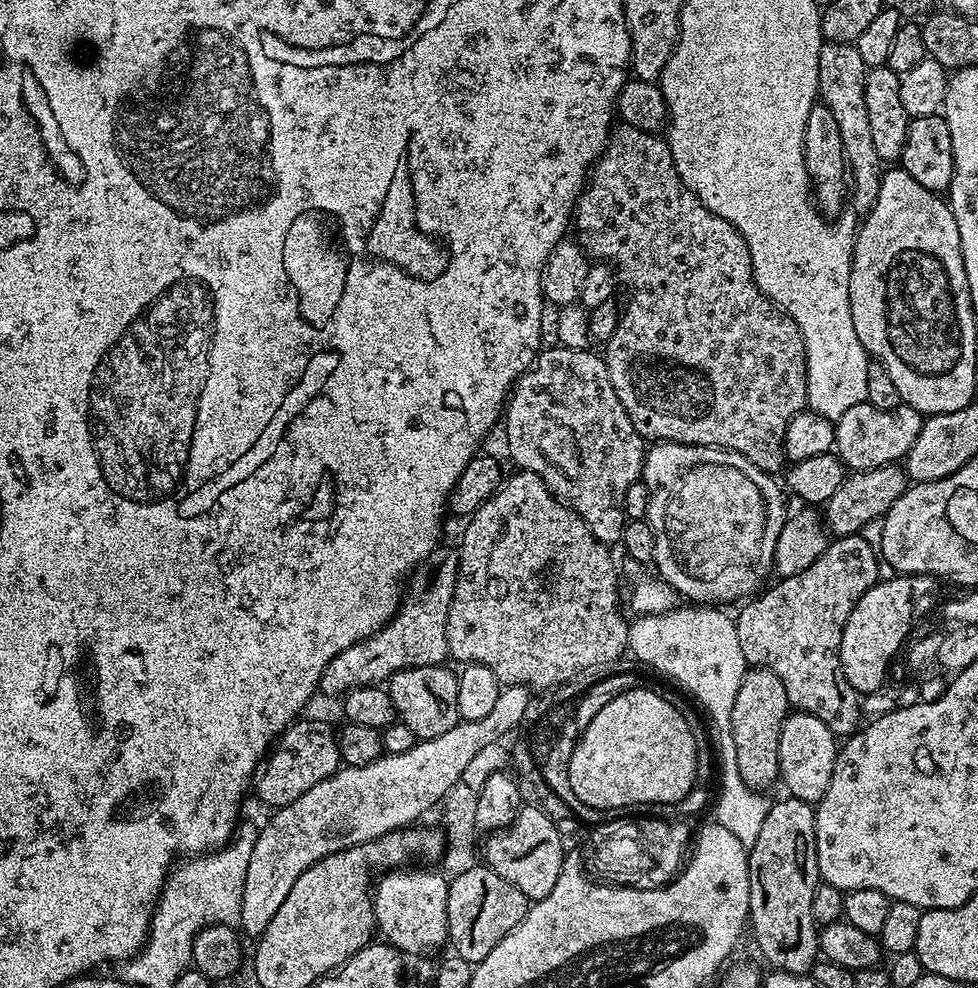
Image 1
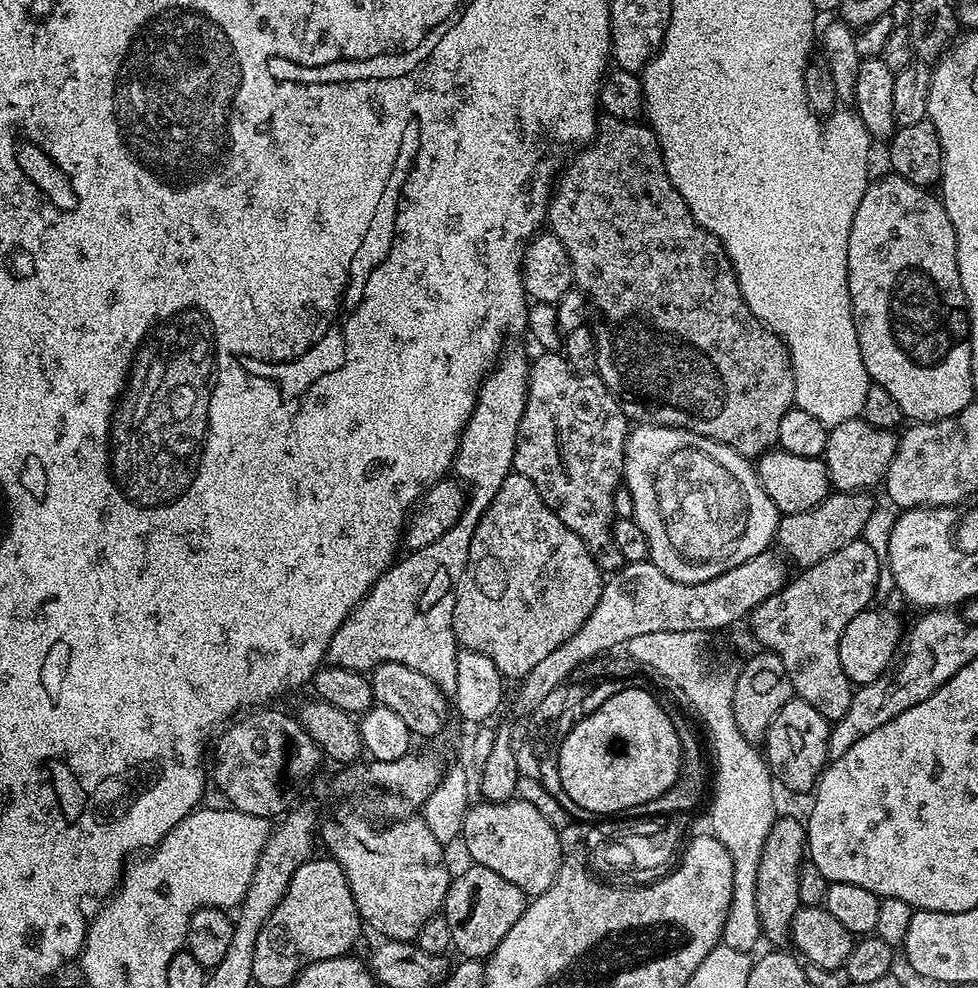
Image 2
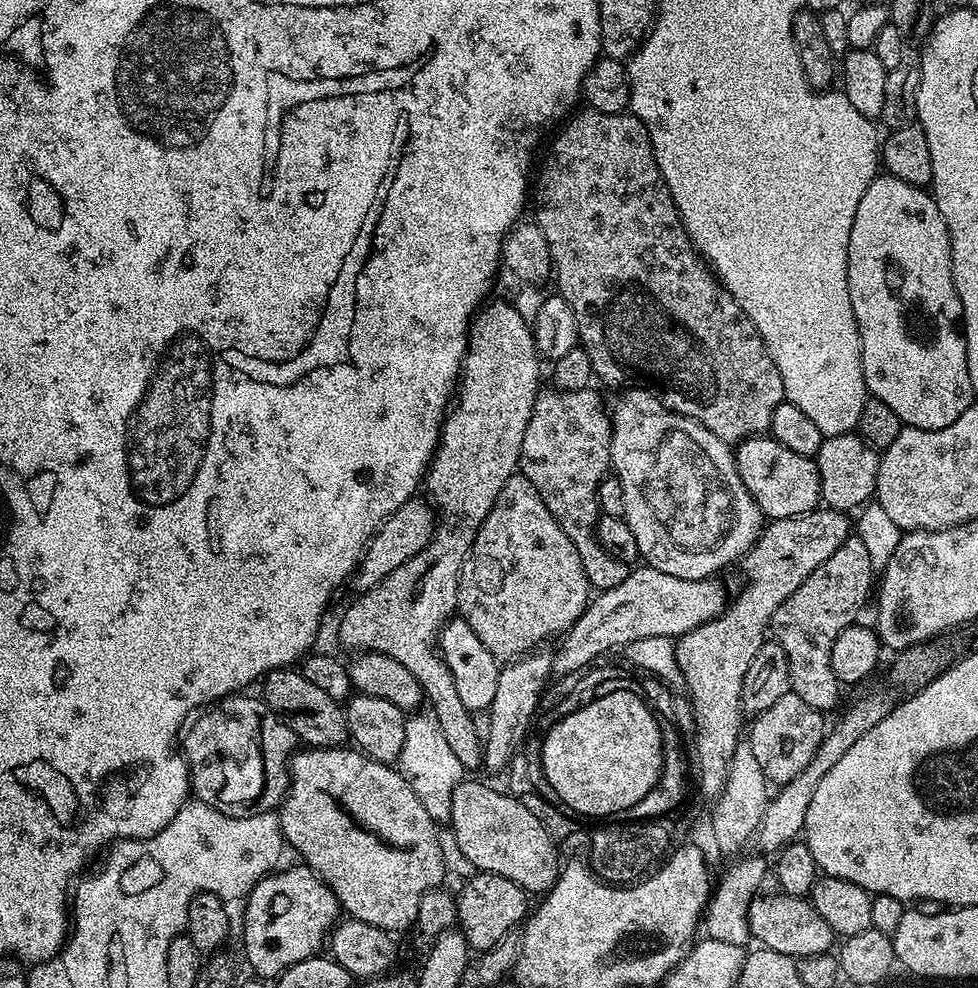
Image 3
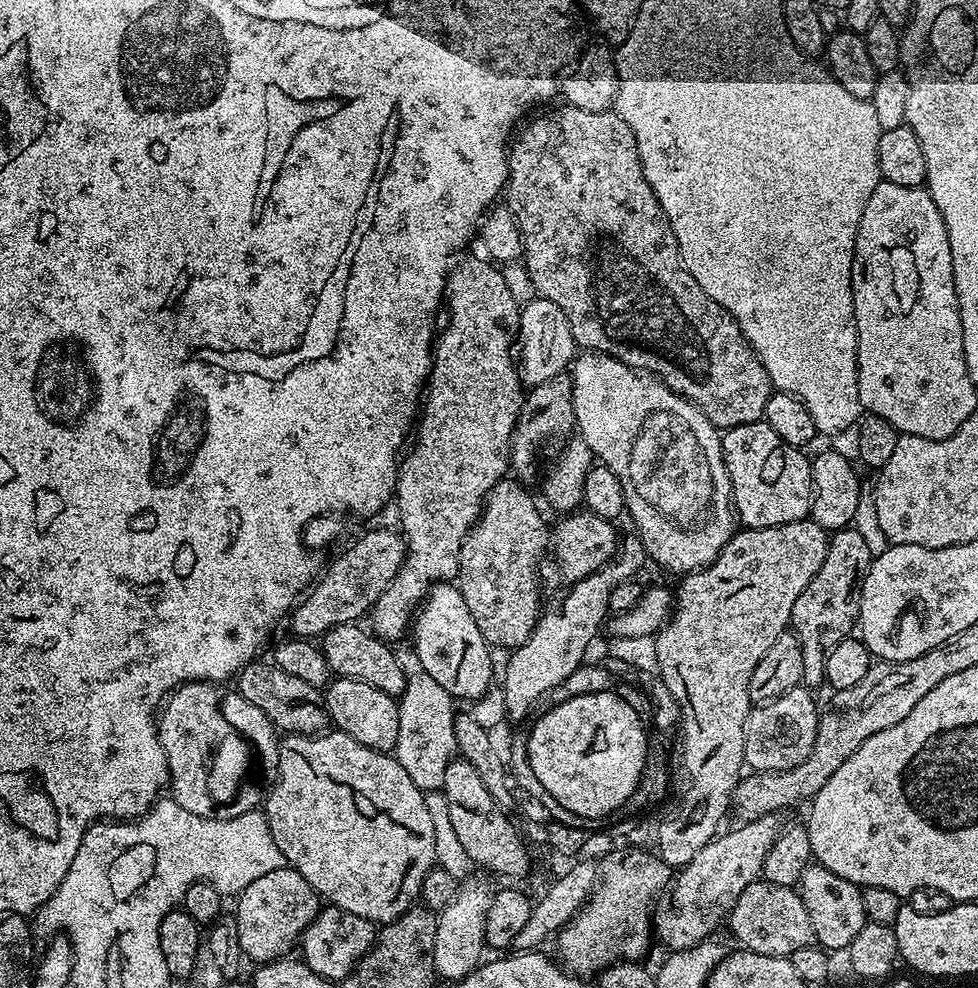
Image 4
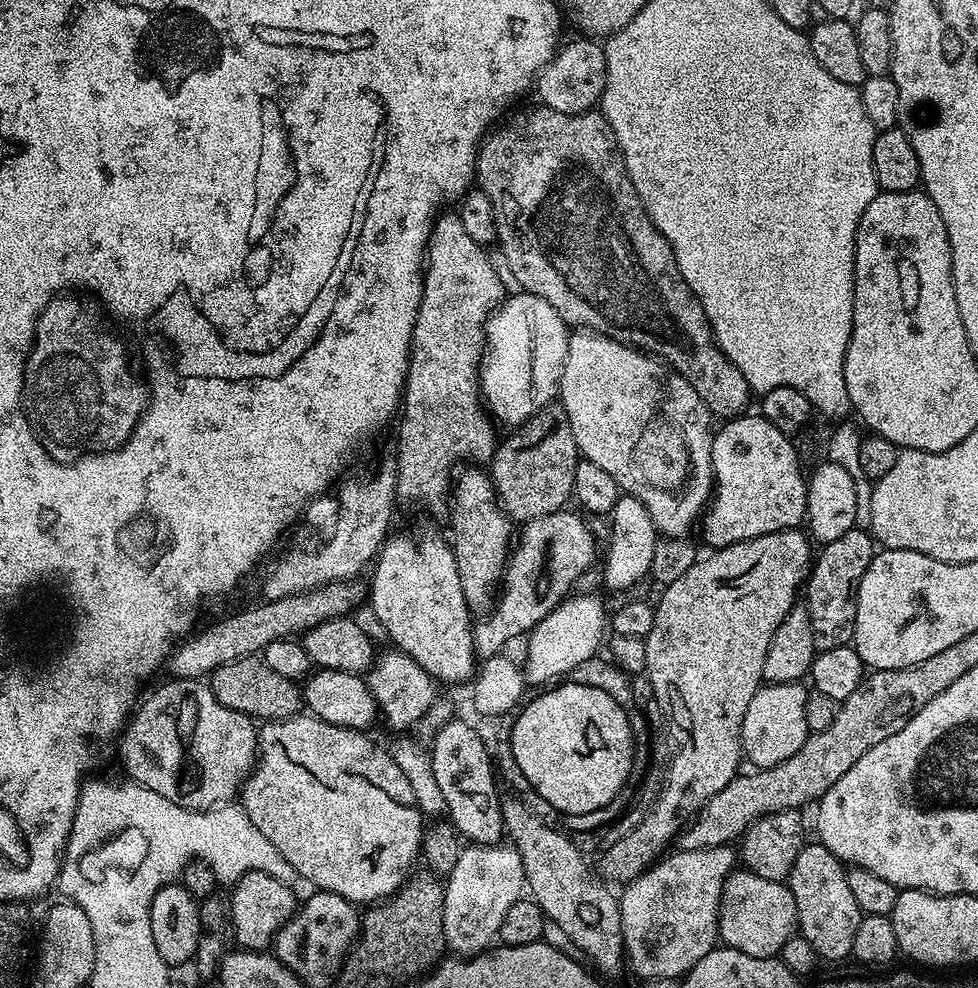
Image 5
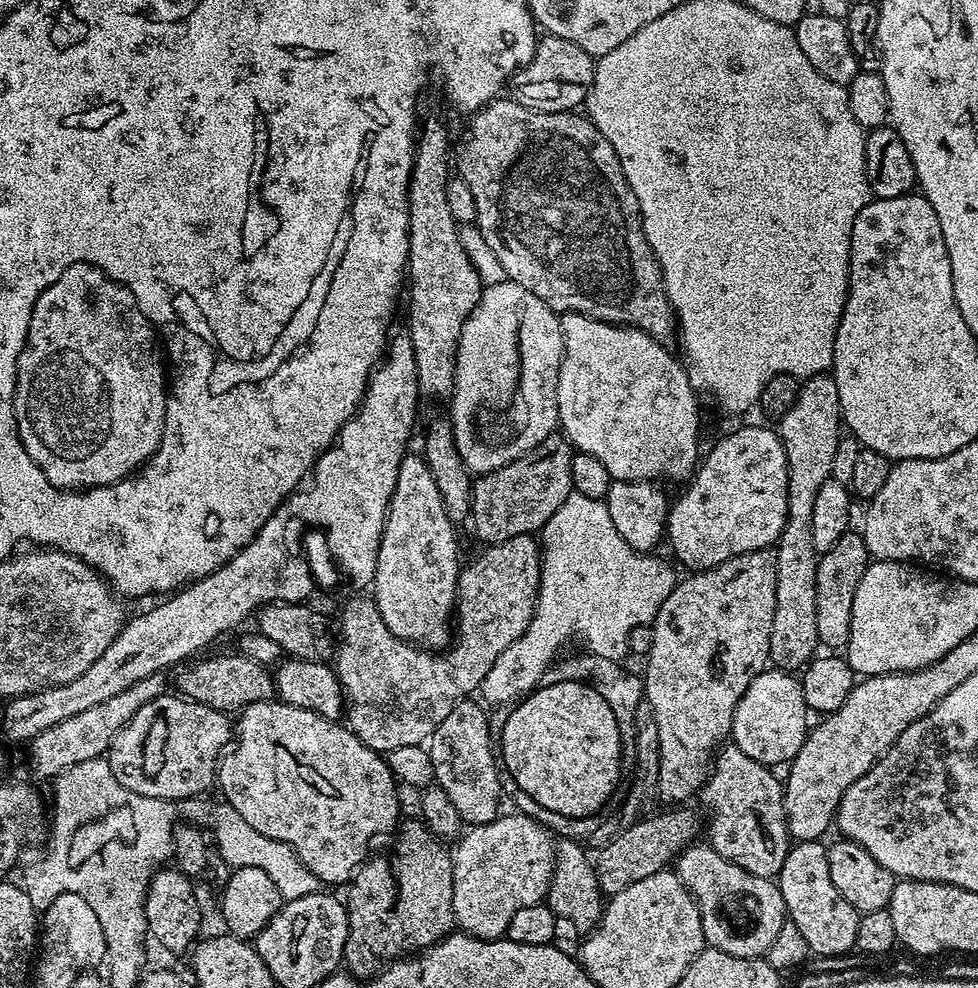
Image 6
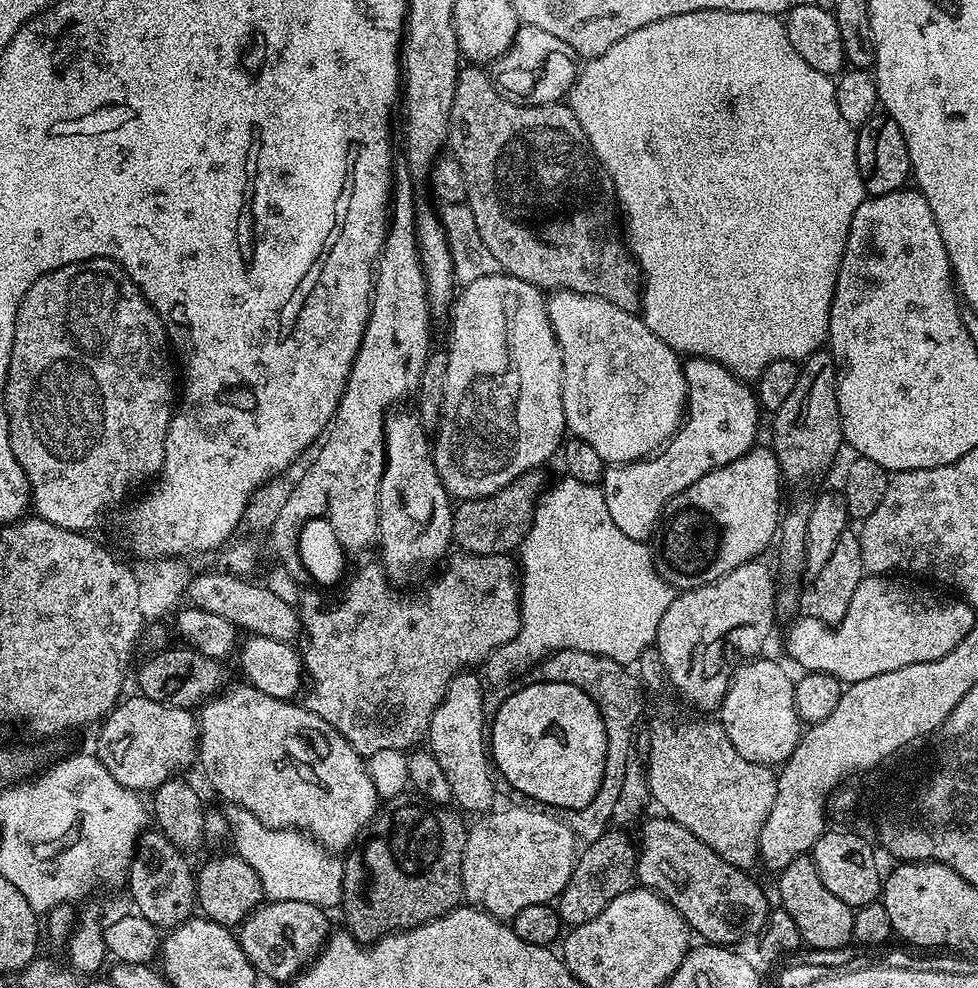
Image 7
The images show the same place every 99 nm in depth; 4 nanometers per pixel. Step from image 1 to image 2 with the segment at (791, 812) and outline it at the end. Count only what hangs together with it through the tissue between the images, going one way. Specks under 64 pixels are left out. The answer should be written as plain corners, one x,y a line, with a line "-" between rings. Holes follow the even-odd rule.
781,815
774,822
770,834
766,834
766,844
762,846
762,862
758,862
758,918
765,937
773,940
773,945
789,939
790,925
794,914
801,908
798,896
800,869
806,860
808,833
803,819

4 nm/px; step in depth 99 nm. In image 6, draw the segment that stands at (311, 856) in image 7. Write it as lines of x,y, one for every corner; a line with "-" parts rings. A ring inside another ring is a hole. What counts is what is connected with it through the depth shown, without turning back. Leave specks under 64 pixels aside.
220,802
220,805
209,814
208,820
216,831
215,847
229,867
235,870
254,866
258,870
266,870
270,882
278,886
281,901
303,898
308,894
321,891
322,885
319,878
296,857
291,844
283,844
274,838
266,838
258,834
258,830
254,830
254,826
250,826
250,822
246,822
246,818
242,818
242,814
238,814
238,810
231,808
227,802

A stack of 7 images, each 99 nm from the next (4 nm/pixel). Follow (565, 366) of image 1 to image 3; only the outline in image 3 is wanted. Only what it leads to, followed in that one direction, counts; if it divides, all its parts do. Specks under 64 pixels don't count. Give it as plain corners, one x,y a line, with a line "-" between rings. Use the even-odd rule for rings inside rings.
592,388
566,392
549,389
537,393
517,467
538,491
563,533
575,543
589,585
600,592
613,589
625,581
630,568
605,551
596,537
596,524
602,515
597,490
611,469
611,417

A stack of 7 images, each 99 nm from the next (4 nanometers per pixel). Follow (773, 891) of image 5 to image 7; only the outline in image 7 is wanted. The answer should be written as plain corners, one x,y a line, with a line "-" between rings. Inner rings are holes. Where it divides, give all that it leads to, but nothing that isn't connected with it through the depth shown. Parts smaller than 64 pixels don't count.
645,819
639,825
637,881
670,901
701,941
736,946
739,940
759,937
770,911
767,894
748,877
745,869
730,866
730,862
718,858
718,854
714,854
706,842
698,842
690,830
673,820
659,819

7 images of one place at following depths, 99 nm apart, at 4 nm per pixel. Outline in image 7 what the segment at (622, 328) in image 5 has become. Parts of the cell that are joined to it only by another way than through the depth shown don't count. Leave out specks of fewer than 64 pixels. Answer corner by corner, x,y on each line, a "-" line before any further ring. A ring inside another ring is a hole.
461,67
460,77
454,90
454,106
450,106
448,144
450,145
450,155
456,159
458,166
462,166
462,178
466,178
466,190
468,191
466,203
468,209
474,214
478,234
482,234
482,242
486,242
486,250
490,250
490,254
494,254
497,265
507,275
518,278
527,284
532,284
535,288
548,294
553,292
581,292
598,298
606,298
606,302
614,302
614,306
618,306
627,312
639,313
641,311
642,277
640,265
633,260
631,252
628,251
627,243
623,239
615,240
610,233
600,232
600,228
607,226
612,211
615,213
618,208
612,179
608,177
608,171
601,166
600,161
593,156
592,147
588,145
586,134
567,103
557,102
555,104
543,104
542,106
515,104
506,98
502,98
499,92
492,87
489,73
483,67

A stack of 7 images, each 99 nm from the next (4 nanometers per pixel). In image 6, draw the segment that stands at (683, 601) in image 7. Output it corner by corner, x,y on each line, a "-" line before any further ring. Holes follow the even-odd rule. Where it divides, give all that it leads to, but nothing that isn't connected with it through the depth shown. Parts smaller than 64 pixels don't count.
765,550
763,552
747,552
741,556
735,556
730,558
726,562
722,562
718,566
714,566
710,570
705,572
693,572
691,574
685,575
675,586
674,590
670,590
670,594
666,598
666,602
662,602
662,606
658,610
655,620
651,623
651,628
653,630
653,646
647,654
644,672
642,671
642,679
644,683
644,695
646,697
647,707
650,709
654,722
658,726
658,738
656,739
660,743
660,773
658,774
658,796
662,801
665,800
665,805
668,806
680,806
688,799
695,797
699,793
700,789
704,786
704,781
708,779
708,774
710,771
710,765
718,751
718,749
729,739
732,730
732,719
734,718
734,710
738,706
738,702
742,698
742,694
746,694
746,686
750,686
750,682
754,682
754,678
758,678
758,674
762,674
769,667
770,661
768,655
770,654
770,626
774,626
774,594
776,593
776,558
771,551

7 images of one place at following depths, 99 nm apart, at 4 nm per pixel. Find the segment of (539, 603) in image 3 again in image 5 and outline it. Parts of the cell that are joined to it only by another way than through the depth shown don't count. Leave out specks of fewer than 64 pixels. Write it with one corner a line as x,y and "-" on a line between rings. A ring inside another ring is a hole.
468,466
460,471
455,473
454,483
450,488
450,500
452,496
450,543
454,562
458,566
458,578
462,578
462,594
468,603
468,611
473,614
484,614
493,607
492,587
495,584
497,587
498,577
507,563
510,541
514,536
514,524
496,499
496,491
492,488
487,471
476,466

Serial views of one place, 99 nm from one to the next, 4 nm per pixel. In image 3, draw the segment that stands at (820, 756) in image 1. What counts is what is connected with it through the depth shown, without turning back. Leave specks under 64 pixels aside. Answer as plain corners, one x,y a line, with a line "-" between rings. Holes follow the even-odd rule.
788,691
770,710
761,712
751,721
752,733
747,733
746,743
754,750
754,758
758,758
758,766
762,766
762,774
773,785
789,784
806,766
810,766
810,758
818,750
826,735
825,717
815,712
798,694

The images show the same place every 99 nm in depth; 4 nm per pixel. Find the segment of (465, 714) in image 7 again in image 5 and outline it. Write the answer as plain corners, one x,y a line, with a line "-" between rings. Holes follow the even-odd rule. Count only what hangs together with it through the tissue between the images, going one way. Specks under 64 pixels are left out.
453,718
431,737
431,760
435,781
445,799
446,816
465,841
472,844
496,844
505,835
500,802
502,792
496,789
498,774
490,748
464,720

